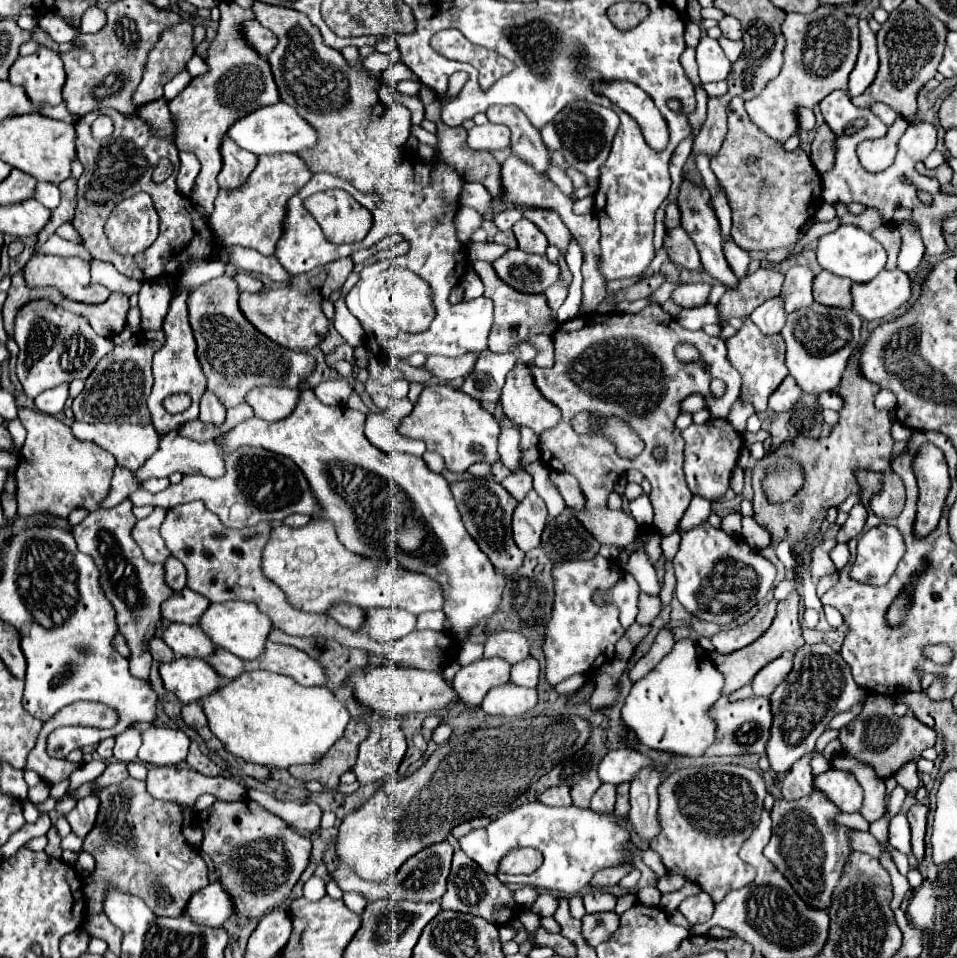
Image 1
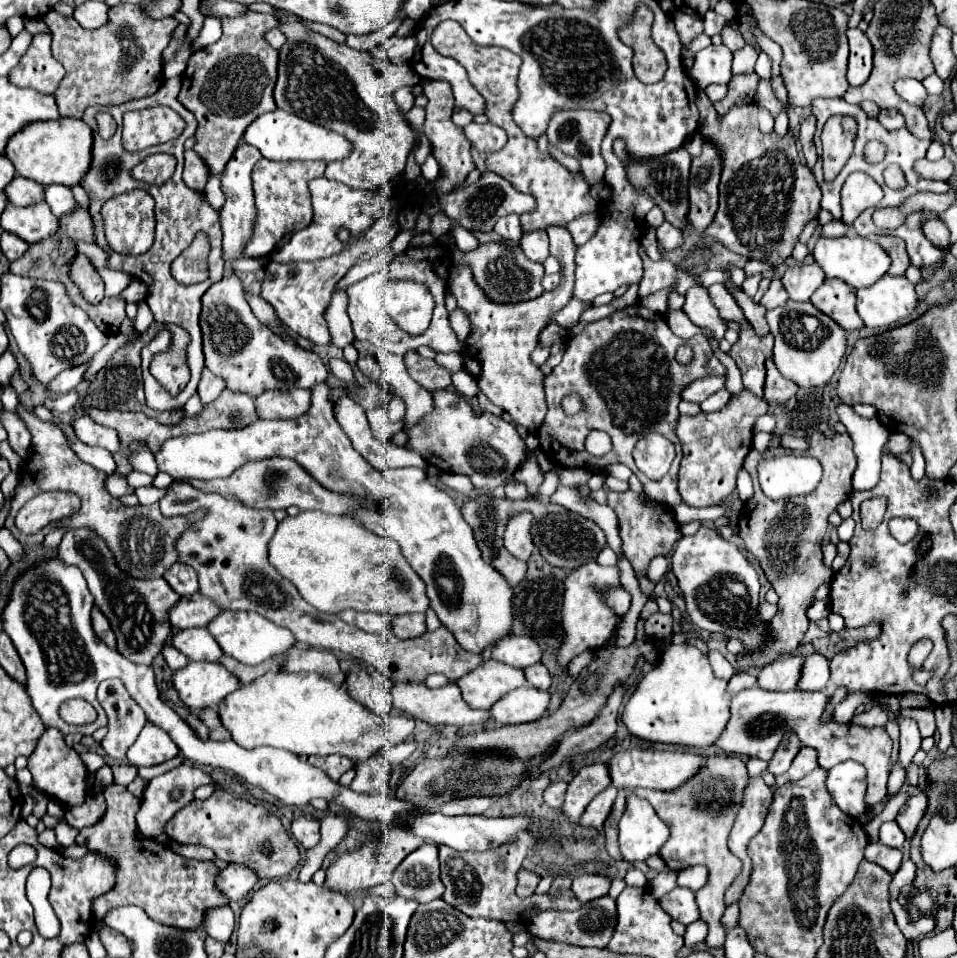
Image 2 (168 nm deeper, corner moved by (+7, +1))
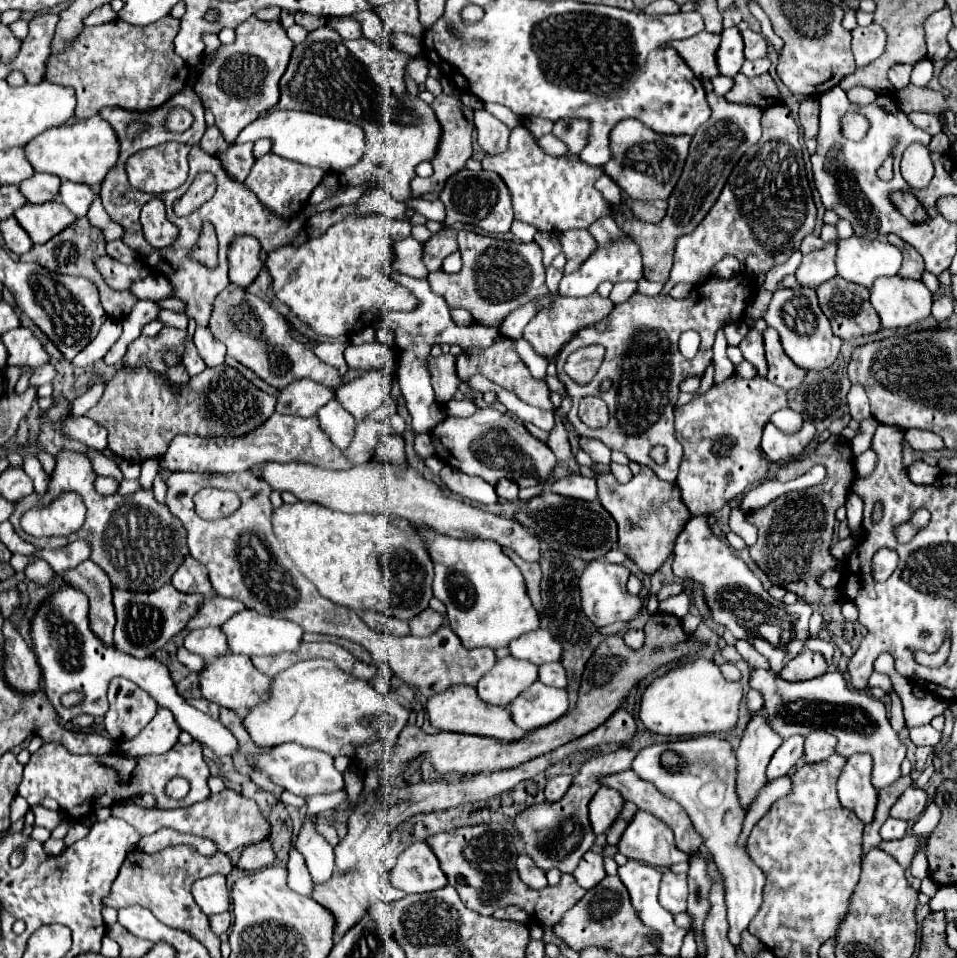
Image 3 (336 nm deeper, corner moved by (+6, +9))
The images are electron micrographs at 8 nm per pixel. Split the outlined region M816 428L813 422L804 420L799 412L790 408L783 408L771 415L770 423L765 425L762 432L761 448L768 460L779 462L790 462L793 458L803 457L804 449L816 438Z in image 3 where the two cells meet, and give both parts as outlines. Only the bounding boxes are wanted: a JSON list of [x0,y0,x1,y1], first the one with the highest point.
[[770,408,804,433],[761,420,816,462]]

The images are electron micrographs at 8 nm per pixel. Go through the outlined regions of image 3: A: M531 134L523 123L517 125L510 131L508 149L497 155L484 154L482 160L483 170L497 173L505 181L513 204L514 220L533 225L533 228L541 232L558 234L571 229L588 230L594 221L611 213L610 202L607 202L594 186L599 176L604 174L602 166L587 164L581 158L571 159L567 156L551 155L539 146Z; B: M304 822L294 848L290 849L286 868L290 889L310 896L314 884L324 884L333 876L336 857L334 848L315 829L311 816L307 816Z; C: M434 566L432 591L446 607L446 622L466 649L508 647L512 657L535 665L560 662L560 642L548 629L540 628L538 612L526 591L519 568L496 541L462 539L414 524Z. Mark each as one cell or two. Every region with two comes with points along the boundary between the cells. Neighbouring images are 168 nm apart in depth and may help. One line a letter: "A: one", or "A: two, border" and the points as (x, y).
A: one
B: two, border (294, 848), (304, 859), (305, 867), (314, 883)
C: two, border (539, 628), (517, 636), (508, 646)

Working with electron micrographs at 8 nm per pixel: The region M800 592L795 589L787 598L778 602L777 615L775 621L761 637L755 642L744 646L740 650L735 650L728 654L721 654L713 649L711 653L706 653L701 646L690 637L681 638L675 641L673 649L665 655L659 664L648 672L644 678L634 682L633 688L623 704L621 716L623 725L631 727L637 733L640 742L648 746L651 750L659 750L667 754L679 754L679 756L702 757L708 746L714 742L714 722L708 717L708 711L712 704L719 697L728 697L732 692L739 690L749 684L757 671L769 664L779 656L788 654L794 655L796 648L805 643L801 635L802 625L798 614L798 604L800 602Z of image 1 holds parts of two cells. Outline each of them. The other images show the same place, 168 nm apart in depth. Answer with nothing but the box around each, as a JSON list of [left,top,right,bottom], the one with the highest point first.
[[708,589,805,697],[621,637,724,757]]

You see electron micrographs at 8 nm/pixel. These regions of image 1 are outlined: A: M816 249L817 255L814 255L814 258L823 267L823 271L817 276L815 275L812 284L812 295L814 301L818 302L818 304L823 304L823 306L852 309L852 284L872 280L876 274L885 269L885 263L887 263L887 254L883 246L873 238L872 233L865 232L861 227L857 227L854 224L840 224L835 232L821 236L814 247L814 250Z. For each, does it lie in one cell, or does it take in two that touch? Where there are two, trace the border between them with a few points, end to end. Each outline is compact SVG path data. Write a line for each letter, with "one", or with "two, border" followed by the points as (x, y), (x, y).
A: two, border (823, 270), (827, 269), (853, 282)

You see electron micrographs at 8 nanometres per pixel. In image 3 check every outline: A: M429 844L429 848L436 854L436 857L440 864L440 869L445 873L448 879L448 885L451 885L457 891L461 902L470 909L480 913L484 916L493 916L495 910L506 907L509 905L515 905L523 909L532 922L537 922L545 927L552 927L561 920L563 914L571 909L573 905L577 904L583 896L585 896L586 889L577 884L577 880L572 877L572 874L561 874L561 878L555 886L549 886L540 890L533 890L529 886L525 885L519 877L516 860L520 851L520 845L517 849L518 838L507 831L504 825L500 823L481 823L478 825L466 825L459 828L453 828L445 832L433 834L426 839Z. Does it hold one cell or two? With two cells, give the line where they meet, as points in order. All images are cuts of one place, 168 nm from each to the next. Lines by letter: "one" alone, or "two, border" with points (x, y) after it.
A: one

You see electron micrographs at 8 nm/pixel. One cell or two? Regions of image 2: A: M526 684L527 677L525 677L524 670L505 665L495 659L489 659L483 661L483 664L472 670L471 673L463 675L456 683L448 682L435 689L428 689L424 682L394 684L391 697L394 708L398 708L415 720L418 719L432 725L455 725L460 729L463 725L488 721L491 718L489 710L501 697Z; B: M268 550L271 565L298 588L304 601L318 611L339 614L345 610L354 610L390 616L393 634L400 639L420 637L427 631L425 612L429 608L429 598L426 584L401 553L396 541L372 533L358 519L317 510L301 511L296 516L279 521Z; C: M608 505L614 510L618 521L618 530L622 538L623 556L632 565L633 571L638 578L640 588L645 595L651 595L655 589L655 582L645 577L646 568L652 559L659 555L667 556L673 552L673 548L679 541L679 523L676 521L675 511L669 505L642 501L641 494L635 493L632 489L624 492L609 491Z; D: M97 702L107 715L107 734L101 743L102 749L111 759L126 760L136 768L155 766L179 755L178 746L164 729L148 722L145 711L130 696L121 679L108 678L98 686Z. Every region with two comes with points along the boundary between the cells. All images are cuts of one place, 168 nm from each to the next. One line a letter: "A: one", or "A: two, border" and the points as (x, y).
A: two, border (456, 683), (460, 689), (461, 696), (473, 708), (488, 710)
B: two, border (424, 613), (410, 612), (390, 617)
C: one
D: two, border (148, 723), (141, 729), (125, 752), (125, 758)

